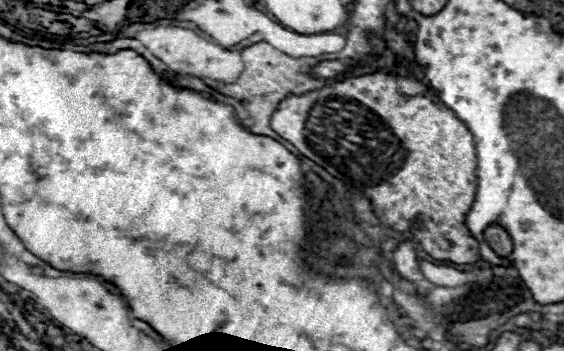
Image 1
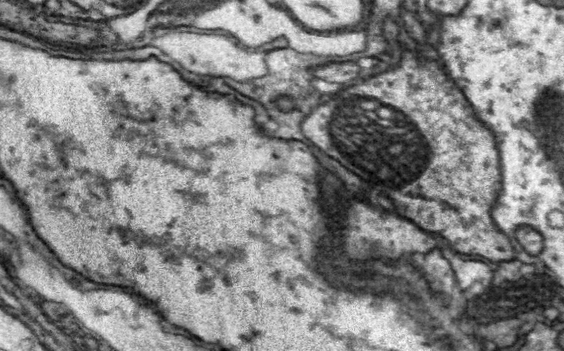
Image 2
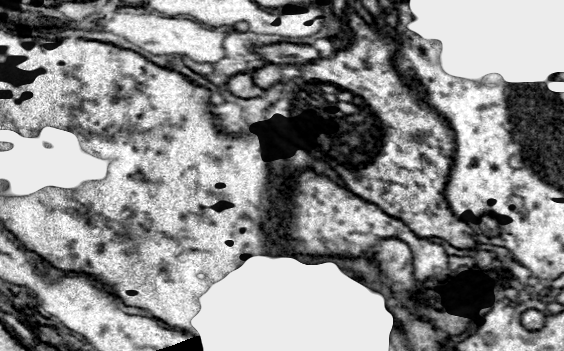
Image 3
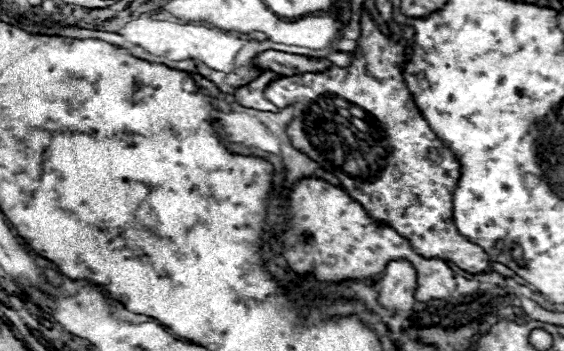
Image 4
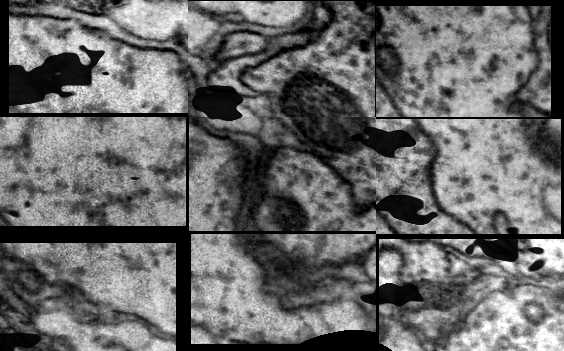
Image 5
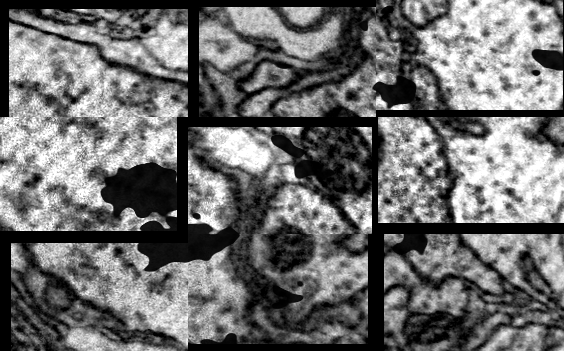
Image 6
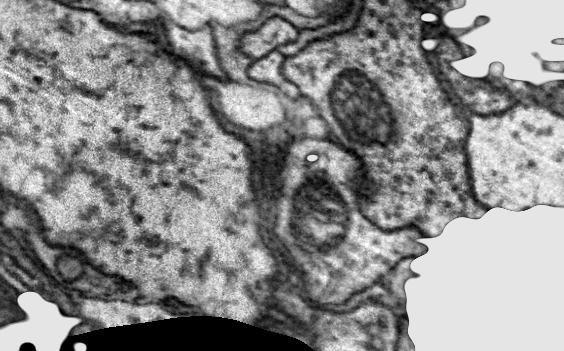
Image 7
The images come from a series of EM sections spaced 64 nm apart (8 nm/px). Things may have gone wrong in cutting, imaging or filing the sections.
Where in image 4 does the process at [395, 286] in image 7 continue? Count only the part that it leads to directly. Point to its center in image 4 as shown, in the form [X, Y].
[397, 289]

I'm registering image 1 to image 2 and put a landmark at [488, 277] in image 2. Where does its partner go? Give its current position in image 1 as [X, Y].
[456, 280]

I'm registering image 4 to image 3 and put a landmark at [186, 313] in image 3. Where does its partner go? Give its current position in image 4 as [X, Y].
[192, 323]

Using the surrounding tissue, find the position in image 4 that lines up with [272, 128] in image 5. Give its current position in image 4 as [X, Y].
[289, 150]

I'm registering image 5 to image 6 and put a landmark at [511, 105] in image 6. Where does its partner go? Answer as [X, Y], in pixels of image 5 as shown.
[478, 74]

